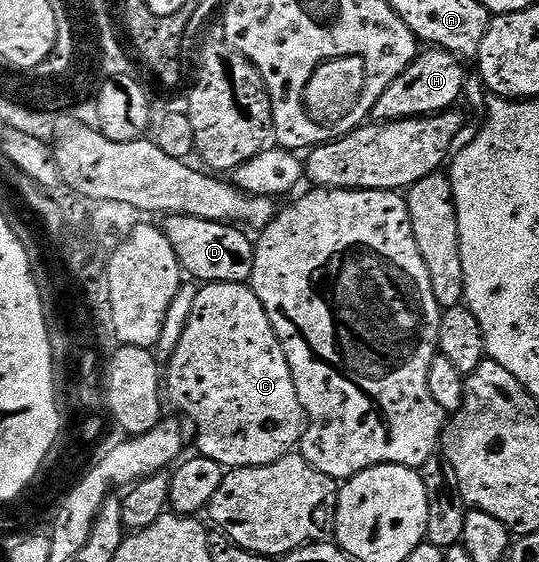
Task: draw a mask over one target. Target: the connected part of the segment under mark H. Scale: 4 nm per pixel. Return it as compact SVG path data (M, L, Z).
M427 47L420 52L407 70L377 99L377 103L371 108L370 120L372 122L385 122L405 120L411 117L429 117L432 114L444 113L450 110L455 100L462 98L465 93L464 62L454 57L444 49L438 47Z

